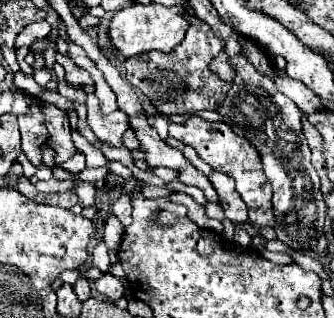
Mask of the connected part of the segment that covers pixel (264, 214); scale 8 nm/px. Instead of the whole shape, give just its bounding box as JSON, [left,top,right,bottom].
[169,117,275,227]

